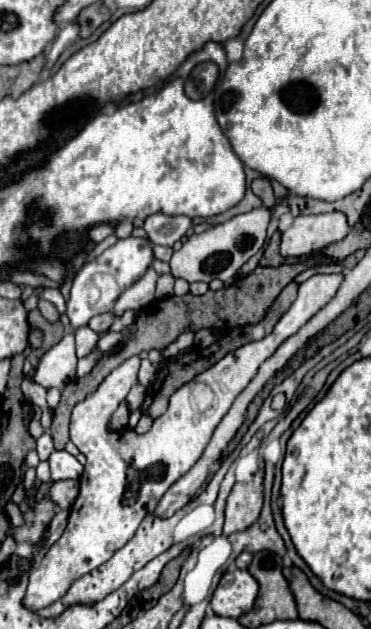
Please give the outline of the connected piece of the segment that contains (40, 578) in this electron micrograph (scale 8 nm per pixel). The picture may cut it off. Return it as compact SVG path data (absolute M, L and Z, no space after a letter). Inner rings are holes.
M315 274L305 280L299 286L297 300L281 316L269 336L229 352L223 360L197 374L191 382L183 384L171 396L167 412L161 418L153 420L151 430L143 436L135 434L133 430L109 430L111 414L138 381L139 356L125 360L103 380L103 386L99 386L95 394L87 396L73 408L69 426L71 442L81 454L85 454L87 462L83 474L79 476L79 494L69 510L65 532L55 544L49 546L49 550L37 560L35 570L31 570L29 574L29 586L21 600L25 608L41 610L61 600L75 580L107 562L133 538L141 520L157 506L171 484L187 474L191 466L201 458L213 430L229 412L233 400L253 380L259 366L337 294L341 282L343 274ZM129 464L133 464L137 470L137 478L133 482L125 478L125 470Z

